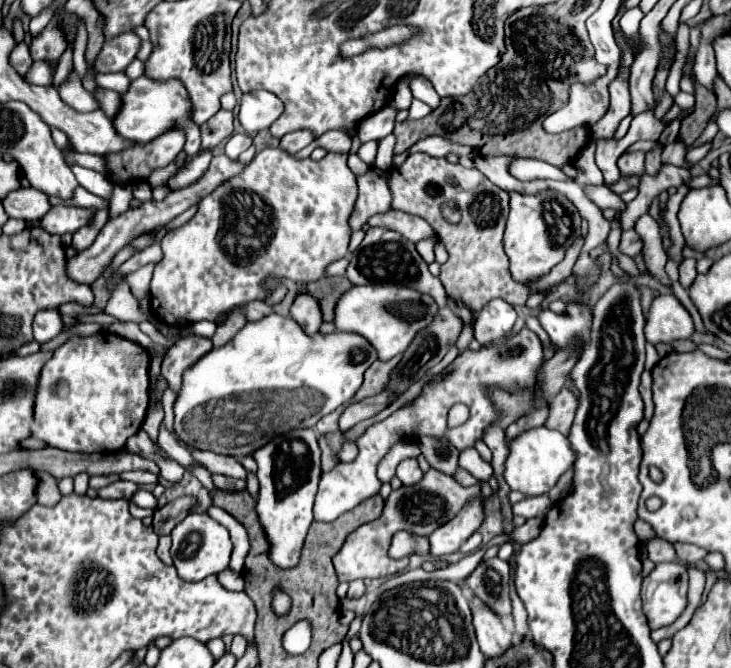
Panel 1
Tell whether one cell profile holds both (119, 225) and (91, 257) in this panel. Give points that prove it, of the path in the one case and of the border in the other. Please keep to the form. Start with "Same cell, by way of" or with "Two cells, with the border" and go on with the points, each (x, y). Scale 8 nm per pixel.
Same cell, by way of (107, 238)

